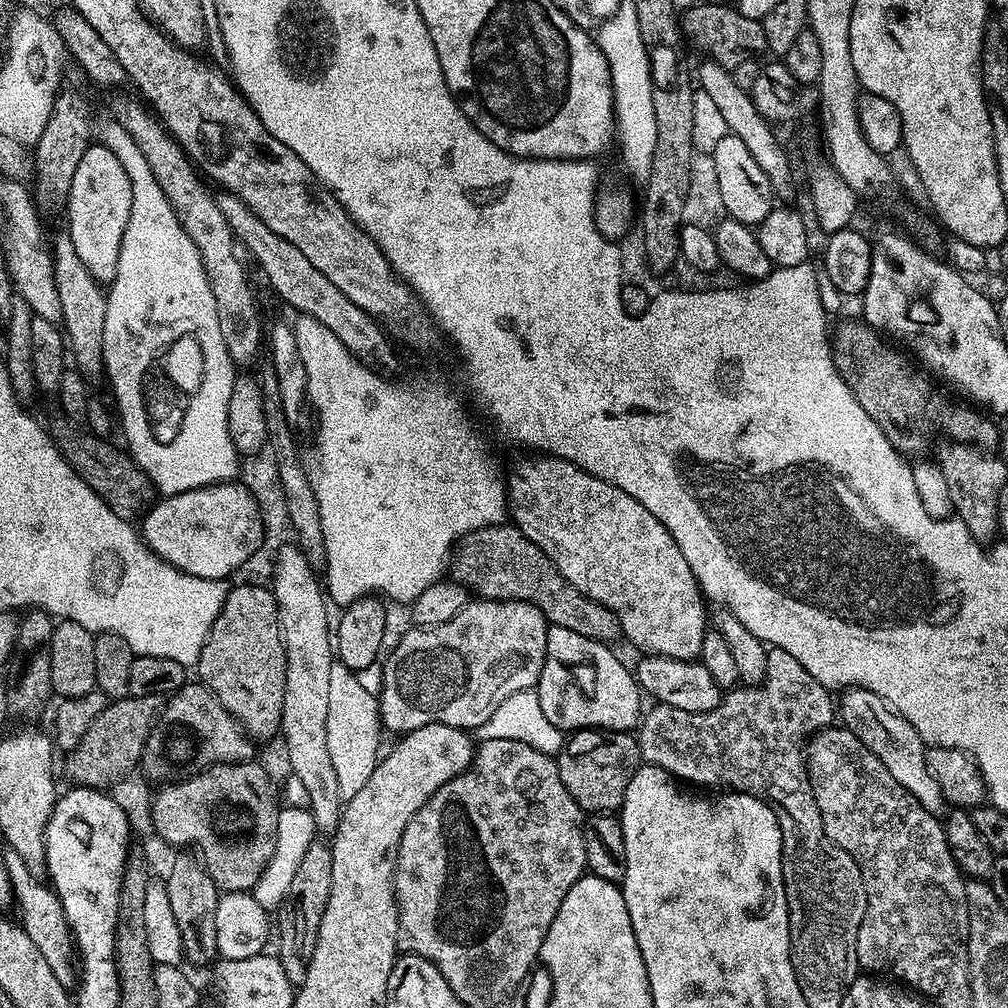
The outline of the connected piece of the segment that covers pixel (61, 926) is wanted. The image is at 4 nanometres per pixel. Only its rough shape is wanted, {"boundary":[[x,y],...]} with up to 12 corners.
{"boundary":[[11,850],[8,867],[19,923],[65,986],[74,937],[55,891]]}

